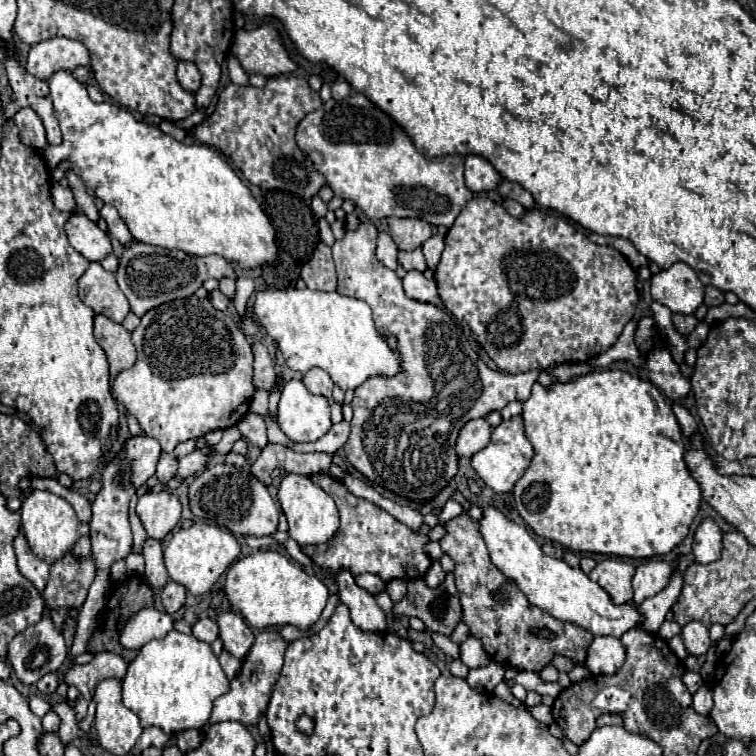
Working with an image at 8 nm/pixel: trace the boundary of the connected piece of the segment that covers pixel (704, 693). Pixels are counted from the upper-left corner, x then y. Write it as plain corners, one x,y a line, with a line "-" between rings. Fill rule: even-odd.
701,687
695,695
693,695
693,709
701,715
707,715
713,707
713,695
711,695
711,689
709,687

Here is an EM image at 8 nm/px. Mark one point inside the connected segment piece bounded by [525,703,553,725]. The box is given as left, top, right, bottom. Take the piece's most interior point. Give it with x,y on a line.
541,712

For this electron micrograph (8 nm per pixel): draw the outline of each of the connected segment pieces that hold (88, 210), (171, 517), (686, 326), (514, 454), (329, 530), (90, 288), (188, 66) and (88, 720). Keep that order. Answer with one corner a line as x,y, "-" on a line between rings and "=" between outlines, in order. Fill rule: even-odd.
67,169
65,177
67,177
69,187
71,187
73,195
75,195
77,207
79,207
79,209
81,209
81,211
91,219
91,221
97,221
97,219
99,219
99,211
97,211
97,207
95,207
95,203
93,203
93,197
87,195
85,185
81,185
81,179
79,179
71,169
=
147,491
137,501
137,515
141,517
151,539
163,539
181,519
181,503
169,491
=
673,315
673,323
675,323
675,329
681,333
681,335
689,335
695,327
697,327
697,323
699,323
699,319
695,317
695,315
=
515,415
507,421
501,421
493,429
489,445
471,457
471,467
485,481
485,485
491,487
495,493
509,493
513,485
519,481
519,477
525,473
531,457
533,457
533,447
523,433
521,415
=
285,475
279,487
279,501
283,507
283,513
289,521
289,535
295,539
301,547
307,545
319,545
327,543
339,529
339,511
335,507
335,501
329,493
325,493
321,487
317,487
309,477
305,475
=
89,263
79,279
79,299
97,315
105,315
117,323
121,323
129,313
129,301
119,289
115,275
105,271
101,263
=
181,61
181,63
177,65
177,79
179,79
179,83
181,83
181,87
183,87
185,91
195,93
195,91
201,87
201,73
199,73
199,69
197,69
193,63
189,63
189,61
=
93,689
91,692
91,700
88,705
88,713
87,713
85,720
78,722
79,728
82,731
85,731
85,733
89,733
91,724
92,724
92,722
94,720
94,716
95,716
96,704
93,699
94,693
95,693
95,690

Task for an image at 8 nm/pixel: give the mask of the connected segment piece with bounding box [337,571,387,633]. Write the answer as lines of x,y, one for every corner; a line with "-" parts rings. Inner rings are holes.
341,571
337,575
337,587
339,587
339,599
351,611
351,621
361,631
367,631
367,633
385,633
387,631
385,613
375,603
373,595
355,583
355,579
349,571

